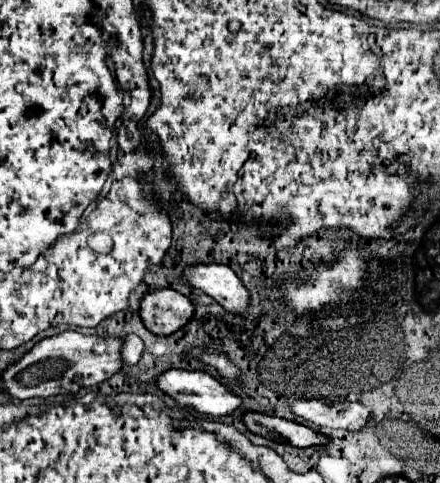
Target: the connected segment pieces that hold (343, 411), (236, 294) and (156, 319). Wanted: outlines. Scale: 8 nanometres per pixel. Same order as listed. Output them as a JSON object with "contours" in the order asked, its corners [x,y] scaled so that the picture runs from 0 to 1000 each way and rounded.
{"contours":[[[[652,828],[652,841],[670,861],[734,886],[816,890],[843,861],[839,845],[798,832],[761,832],[748,841],[734,828]]],[[[461,547],[430,555],[430,571],[420,576],[430,588],[489,617],[511,642],[530,650],[552,650],[566,634],[566,600],[557,600],[543,571],[511,547]]],[[[393,596],[348,600],[320,621],[320,663],[357,696],[411,683],[439,658],[439,625]]]]}

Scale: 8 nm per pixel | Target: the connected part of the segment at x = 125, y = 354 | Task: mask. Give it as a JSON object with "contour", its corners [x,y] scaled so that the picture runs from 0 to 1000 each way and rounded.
{"contour":[[[289,692],[275,716],[275,741],[284,754],[311,754],[325,733],[325,704],[311,692]]]}

